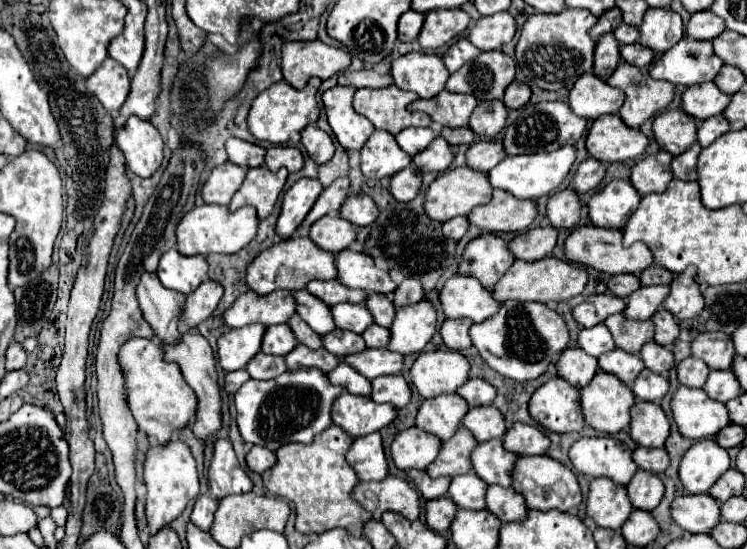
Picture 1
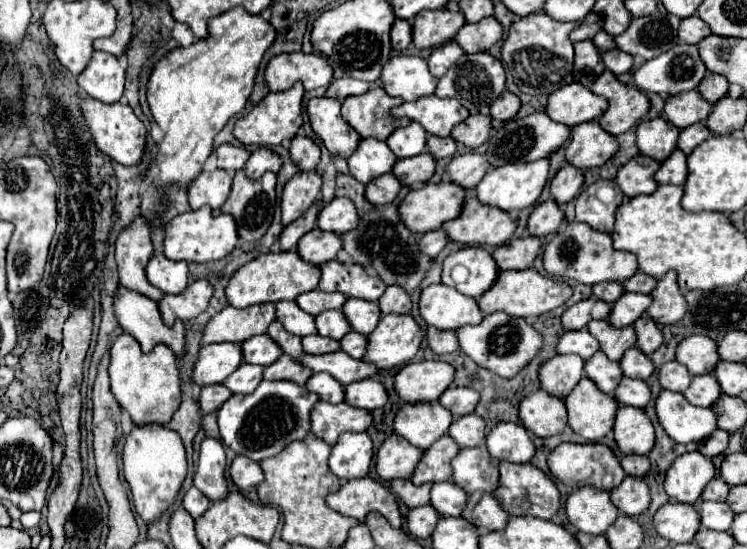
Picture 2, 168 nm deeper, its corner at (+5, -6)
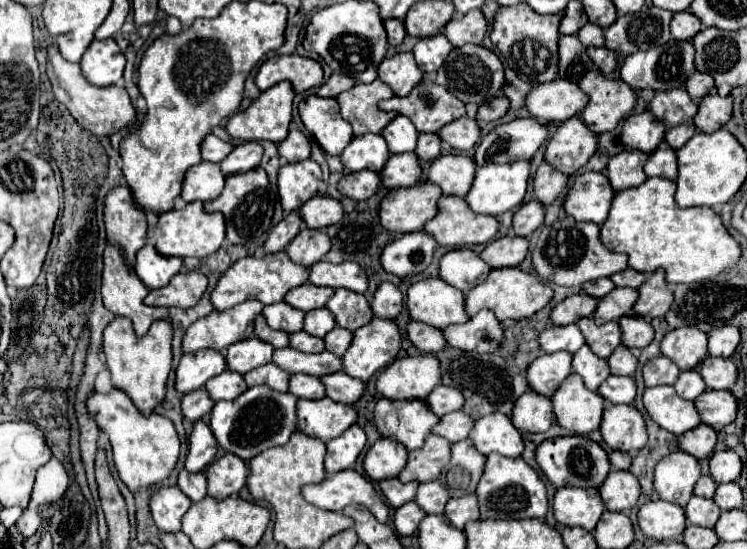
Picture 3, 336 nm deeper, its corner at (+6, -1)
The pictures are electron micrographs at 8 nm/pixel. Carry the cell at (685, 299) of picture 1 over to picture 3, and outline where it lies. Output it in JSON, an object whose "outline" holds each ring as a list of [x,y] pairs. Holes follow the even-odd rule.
{"outline":[[[654,270],[654,274],[650,274],[650,278],[638,288],[638,300],[632,306],[638,316],[660,318],[670,308],[672,292],[668,290],[664,276],[662,270]]]}

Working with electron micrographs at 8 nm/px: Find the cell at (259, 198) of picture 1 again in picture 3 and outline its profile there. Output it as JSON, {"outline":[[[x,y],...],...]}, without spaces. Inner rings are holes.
{"outline":[[[262,168],[248,170],[244,174],[226,176],[226,186],[216,200],[204,202],[206,212],[220,212],[226,220],[226,238],[232,244],[246,244],[270,230],[270,220],[276,204],[276,194],[270,188],[268,176]]]}

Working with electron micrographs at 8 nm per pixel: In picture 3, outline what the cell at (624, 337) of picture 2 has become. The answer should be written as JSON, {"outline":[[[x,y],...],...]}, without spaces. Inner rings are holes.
{"outline":[[[582,318],[578,322],[578,328],[582,330],[590,350],[600,358],[608,358],[614,352],[614,348],[622,342],[622,332],[616,322],[596,326],[592,318]]]}

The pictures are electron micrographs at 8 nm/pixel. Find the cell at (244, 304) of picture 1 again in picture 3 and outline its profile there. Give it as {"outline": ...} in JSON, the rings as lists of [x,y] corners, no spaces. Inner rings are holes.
{"outline":[[[248,300],[224,312],[210,312],[196,320],[182,338],[182,352],[198,352],[202,348],[224,350],[238,340],[246,340],[254,332],[254,318],[262,312],[262,304]]]}

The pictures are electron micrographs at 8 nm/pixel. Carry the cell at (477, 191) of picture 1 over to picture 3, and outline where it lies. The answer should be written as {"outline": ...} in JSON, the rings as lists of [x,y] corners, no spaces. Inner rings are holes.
{"outline":[[[422,180],[410,188],[390,190],[380,202],[382,228],[396,234],[418,232],[434,218],[436,202],[442,196],[438,186]]]}

